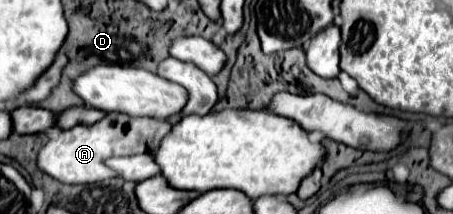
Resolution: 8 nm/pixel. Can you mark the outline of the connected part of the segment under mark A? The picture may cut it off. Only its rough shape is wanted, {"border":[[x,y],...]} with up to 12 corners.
{"border":[[105,113],[47,141],[37,165],[71,185],[113,179],[107,157],[153,153],[169,121]]}

